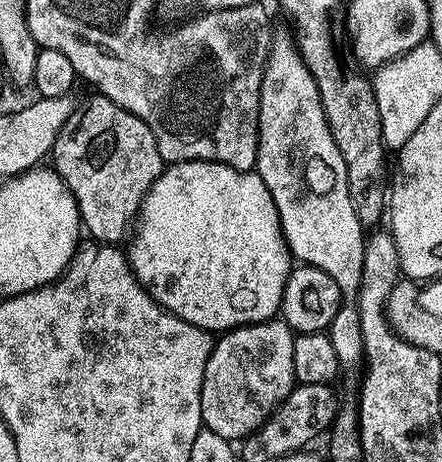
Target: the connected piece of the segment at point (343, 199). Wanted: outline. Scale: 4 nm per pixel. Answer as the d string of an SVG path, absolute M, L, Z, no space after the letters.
M274 48L265 70L261 88L260 143L255 170L264 185L271 191L279 211L281 234L290 254L300 264L323 270L332 277L338 287L361 288L363 263L365 262L366 230L363 228L357 209L351 203L351 191L347 187L347 169L343 155L331 135L323 103L319 99L319 87L301 61L296 48Z

